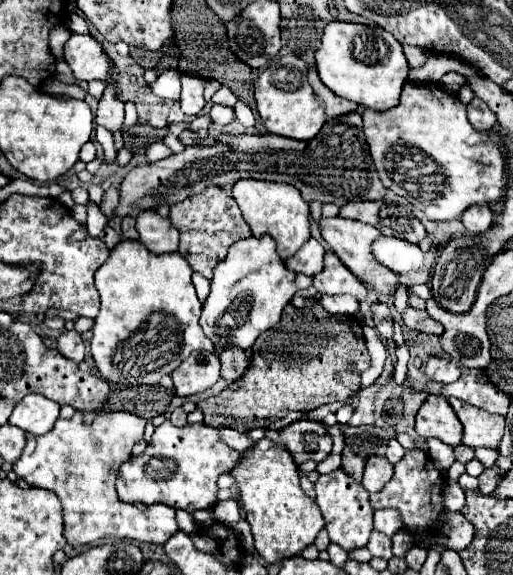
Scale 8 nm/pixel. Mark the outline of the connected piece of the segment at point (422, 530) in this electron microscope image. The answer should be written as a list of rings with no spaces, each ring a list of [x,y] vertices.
[[[419,448],[407,450],[405,456],[393,468],[395,468],[393,478],[385,484],[385,488],[377,494],[371,494],[371,508],[373,510],[387,510],[387,508],[397,510],[401,520],[403,520],[403,526],[415,536],[433,534],[441,526],[445,526],[447,524],[447,520],[445,520],[447,510],[443,504],[445,476],[433,464],[429,454],[425,450],[419,450]]]

